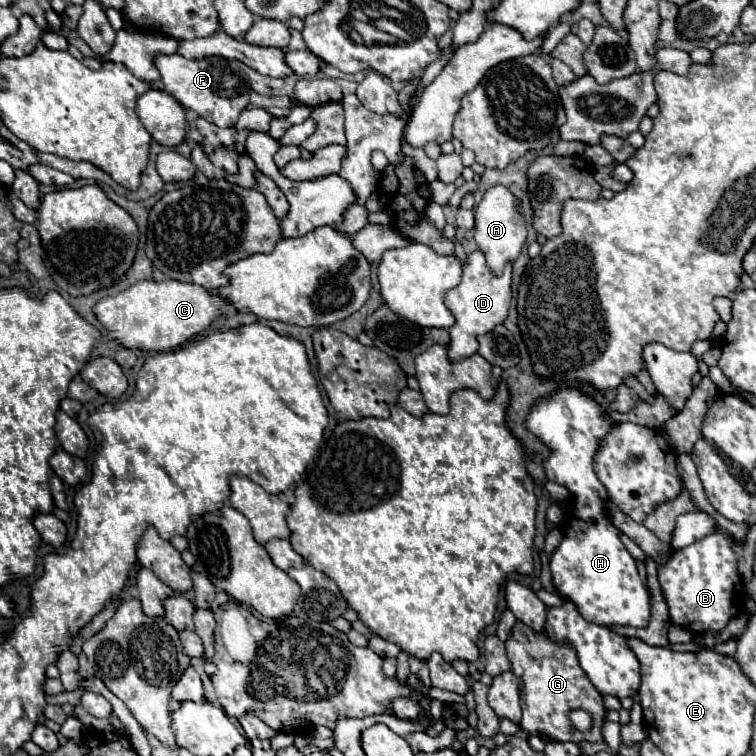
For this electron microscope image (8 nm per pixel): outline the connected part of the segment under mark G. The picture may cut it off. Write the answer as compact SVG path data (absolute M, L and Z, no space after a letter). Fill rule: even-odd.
M516 621L510 637L506 639L506 651L508 659L512 663L512 673L520 679L522 691L522 719L520 727L530 733L546 733L554 741L592 741L600 743L602 737L602 723L606 717L606 707L602 703L602 695L594 691L594 685L590 679L586 679L586 673L582 667L578 667L578 655L566 647L566 643L554 643L552 639L546 639L546 633L536 633L534 629L526 627L522 621ZM584 709L592 717L592 729L582 733L570 723L570 711Z

